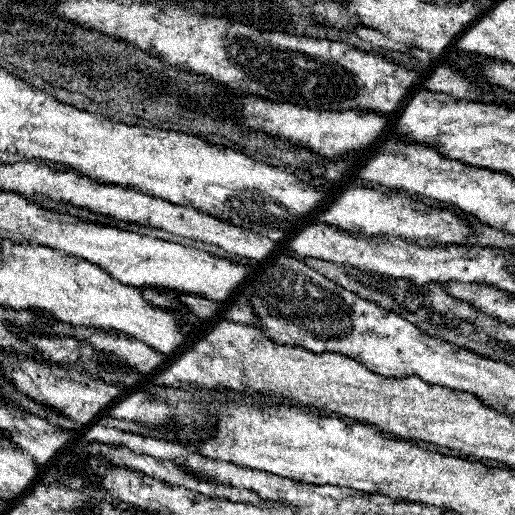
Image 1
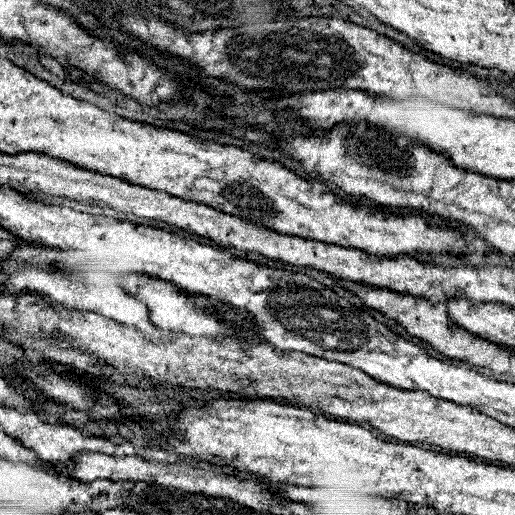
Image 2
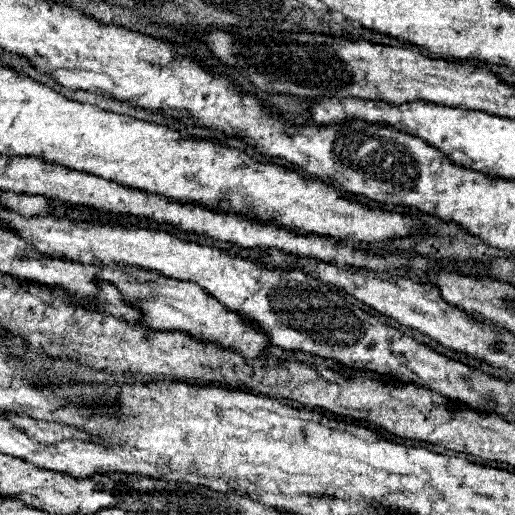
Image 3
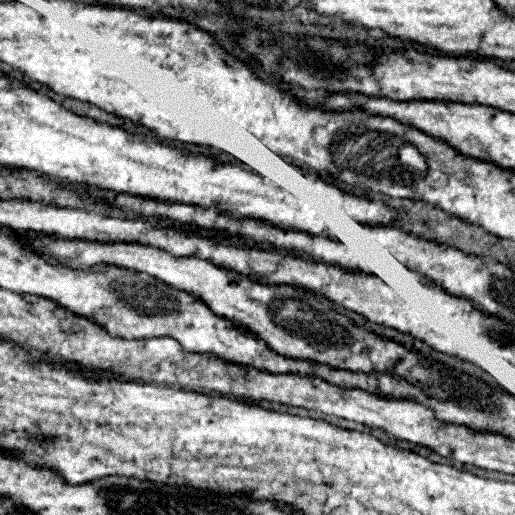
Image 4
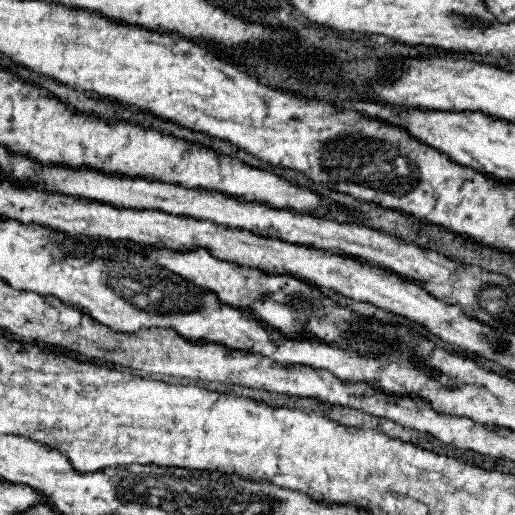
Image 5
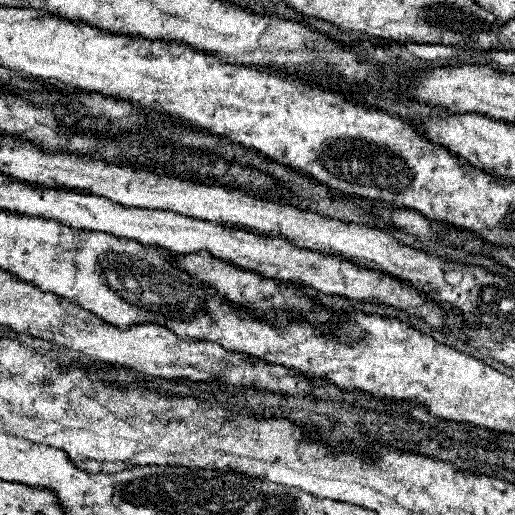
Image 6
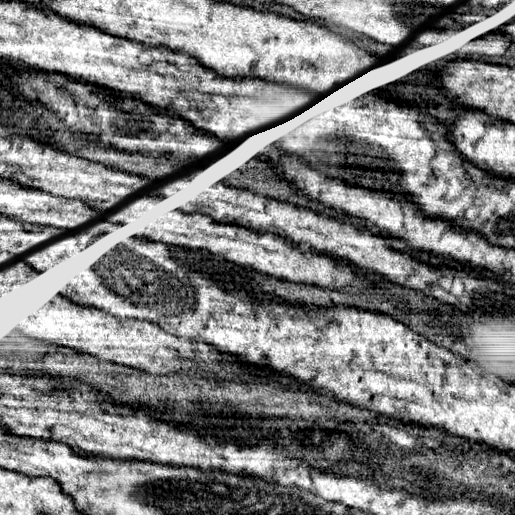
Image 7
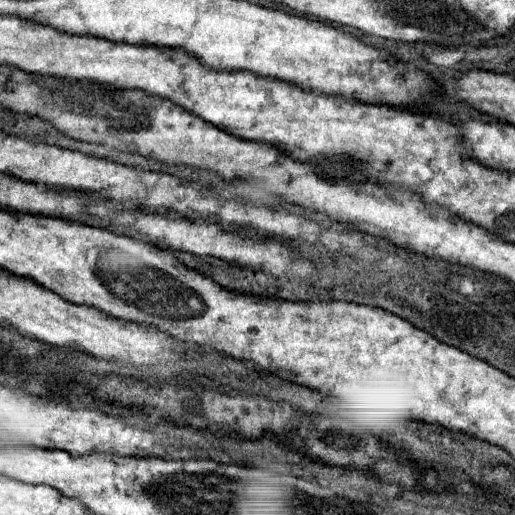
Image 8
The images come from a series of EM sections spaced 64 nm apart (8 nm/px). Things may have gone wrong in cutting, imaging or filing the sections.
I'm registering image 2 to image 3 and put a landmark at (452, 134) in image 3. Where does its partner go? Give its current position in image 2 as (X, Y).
(452, 135)

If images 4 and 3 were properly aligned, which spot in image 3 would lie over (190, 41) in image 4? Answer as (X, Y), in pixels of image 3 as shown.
(180, 54)

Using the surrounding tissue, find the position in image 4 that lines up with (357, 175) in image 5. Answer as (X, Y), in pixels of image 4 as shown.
(362, 168)

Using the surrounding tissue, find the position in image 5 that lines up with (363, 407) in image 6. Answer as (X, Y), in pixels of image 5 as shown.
(364, 403)

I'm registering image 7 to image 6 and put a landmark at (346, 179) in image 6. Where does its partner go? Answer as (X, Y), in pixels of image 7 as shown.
(341, 171)

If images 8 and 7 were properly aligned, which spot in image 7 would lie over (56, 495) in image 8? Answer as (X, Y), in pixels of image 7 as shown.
(58, 488)

